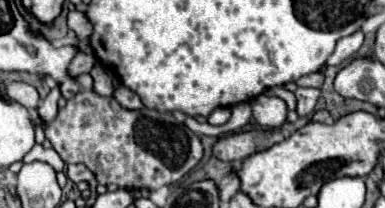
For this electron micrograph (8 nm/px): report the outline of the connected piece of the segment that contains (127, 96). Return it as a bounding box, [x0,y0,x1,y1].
[114,86,142,110]

